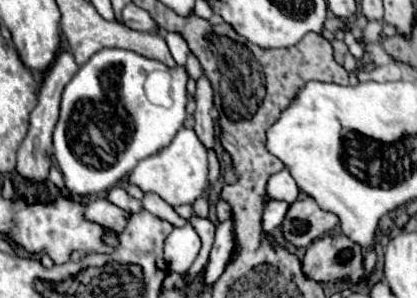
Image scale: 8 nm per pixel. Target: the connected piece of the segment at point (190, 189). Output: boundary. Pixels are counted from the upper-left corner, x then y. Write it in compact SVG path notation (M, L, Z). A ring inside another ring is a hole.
M179 129L175 139L165 147L165 151L159 151L157 155L151 155L149 159L143 159L131 173L129 177L131 183L141 187L143 191L153 191L157 193L163 201L169 205L185 205L185 203L195 203L205 189L211 185L209 183L209 163L207 163L207 149L199 141L193 129Z

